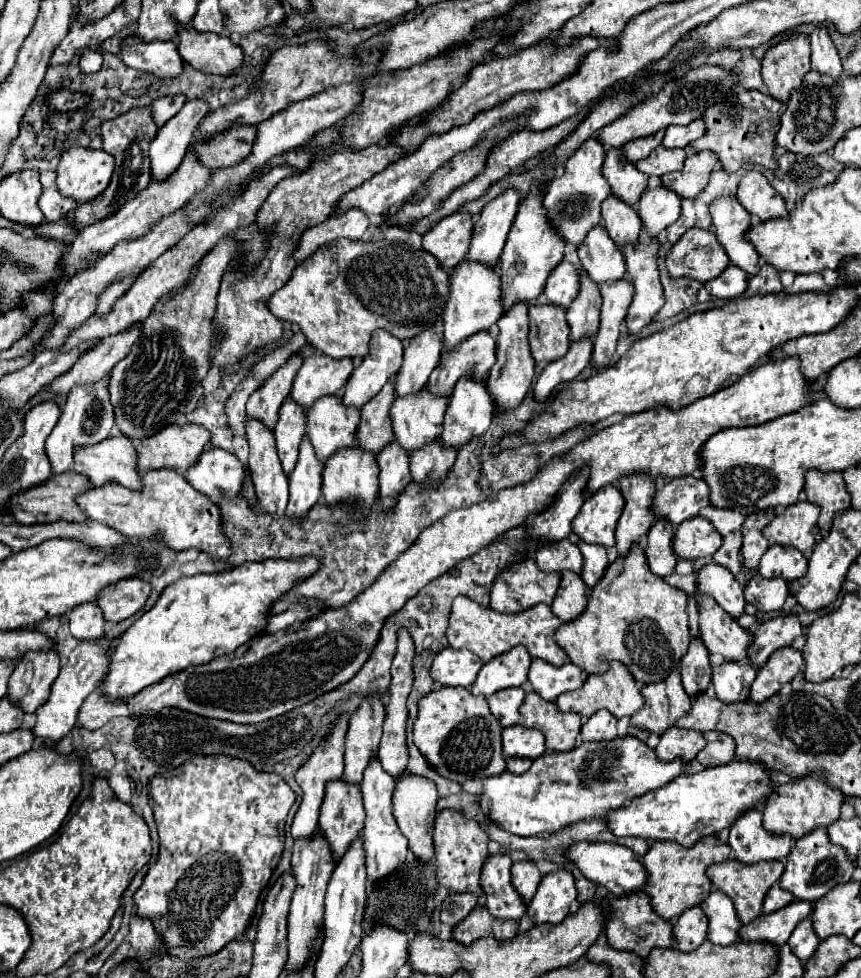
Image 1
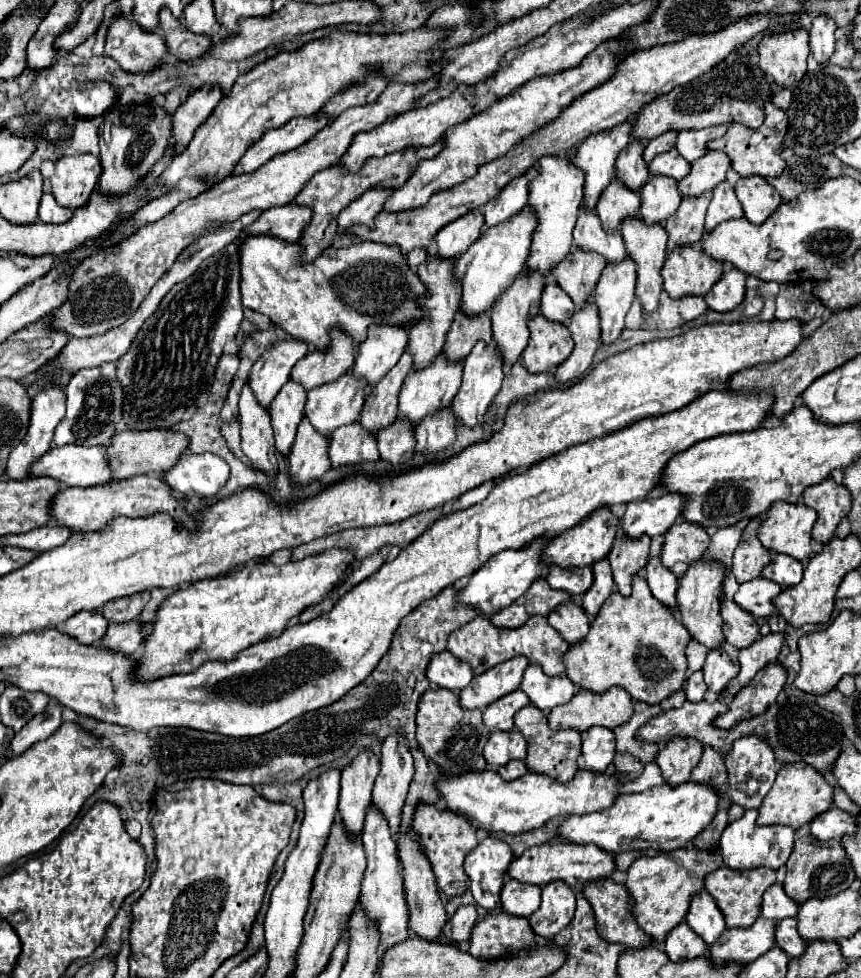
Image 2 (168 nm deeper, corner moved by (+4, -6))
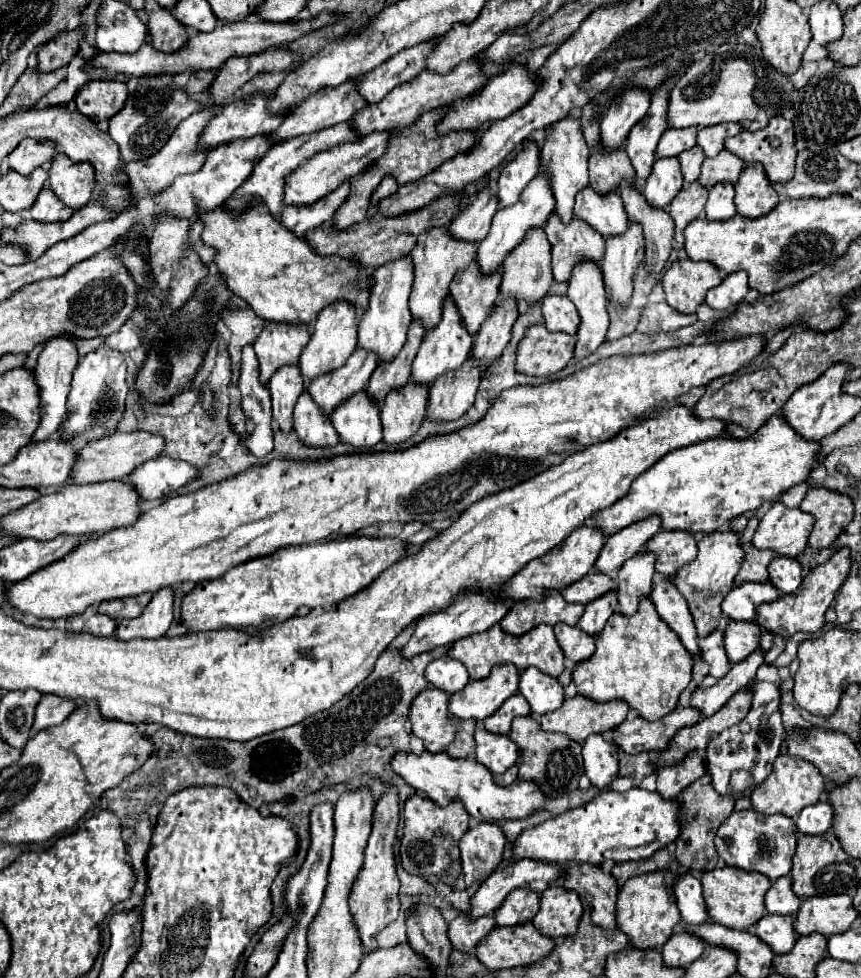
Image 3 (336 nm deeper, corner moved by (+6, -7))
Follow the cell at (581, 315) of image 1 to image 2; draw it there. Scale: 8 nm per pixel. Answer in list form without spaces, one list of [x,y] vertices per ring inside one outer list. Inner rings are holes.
[[[571,248],[571,254],[567,254],[567,258],[555,266],[553,278],[569,294],[575,308],[581,310],[581,306],[589,302],[603,268],[603,256]]]

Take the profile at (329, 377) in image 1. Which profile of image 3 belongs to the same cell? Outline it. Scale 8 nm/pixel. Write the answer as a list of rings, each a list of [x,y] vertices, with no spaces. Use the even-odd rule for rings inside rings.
[[[331,303],[327,307],[323,307],[323,311],[319,313],[319,319],[315,319],[311,339],[309,339],[307,347],[303,349],[303,355],[299,357],[301,375],[307,381],[313,381],[315,377],[319,377],[323,373],[329,373],[329,371],[341,367],[357,347],[357,325],[359,325],[357,311],[355,311],[355,307],[351,307],[351,303]]]

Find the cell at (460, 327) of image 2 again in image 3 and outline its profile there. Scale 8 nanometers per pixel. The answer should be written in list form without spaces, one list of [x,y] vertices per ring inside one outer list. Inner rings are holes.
[[[473,261],[467,271],[459,271],[459,275],[455,275],[455,283],[451,283],[451,297],[457,303],[467,331],[475,335],[487,319],[495,299],[499,299],[499,271],[483,279]]]

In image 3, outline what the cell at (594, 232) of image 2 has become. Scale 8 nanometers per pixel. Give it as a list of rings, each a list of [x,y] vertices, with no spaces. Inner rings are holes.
[[[591,187],[579,191],[575,199],[575,217],[585,219],[603,237],[621,235],[629,227],[621,195],[599,195],[597,191],[591,191]]]

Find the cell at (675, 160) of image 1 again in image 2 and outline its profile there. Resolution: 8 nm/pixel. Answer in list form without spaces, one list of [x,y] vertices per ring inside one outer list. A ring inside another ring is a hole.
[[[669,150],[665,154],[659,154],[651,164],[649,164],[649,174],[655,176],[669,176],[675,180],[681,180],[683,176],[689,174],[691,164],[677,152],[677,150]]]

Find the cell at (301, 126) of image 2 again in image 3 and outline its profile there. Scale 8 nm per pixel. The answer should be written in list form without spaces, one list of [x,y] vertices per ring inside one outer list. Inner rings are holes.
[[[355,79],[353,81],[347,81],[335,89],[323,89],[319,91],[317,95],[309,97],[305,103],[301,103],[293,113],[289,113],[281,127],[273,133],[273,137],[279,139],[279,143],[291,139],[291,137],[297,137],[297,135],[303,135],[303,133],[315,133],[315,131],[321,131],[325,127],[331,127],[331,125],[337,125],[337,123],[343,123],[343,121],[349,121],[355,113],[359,113],[363,107],[367,105],[365,99],[359,99],[359,93],[355,91]]]

